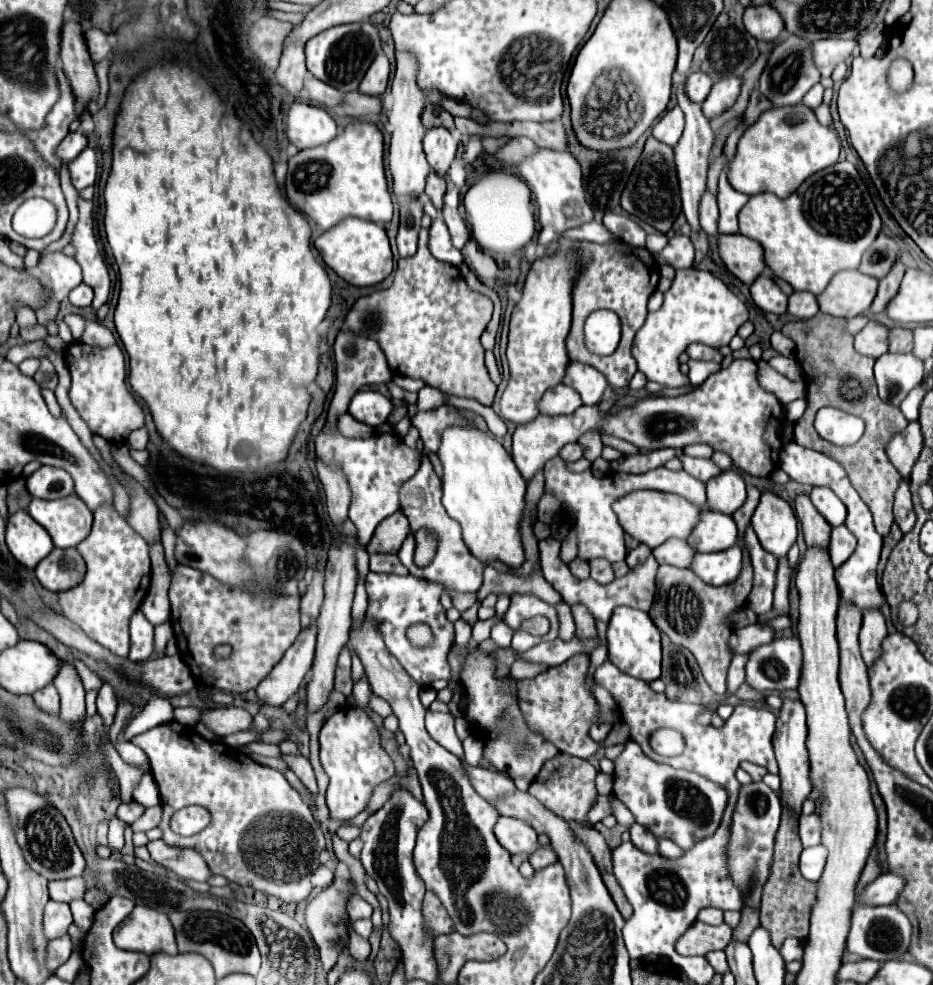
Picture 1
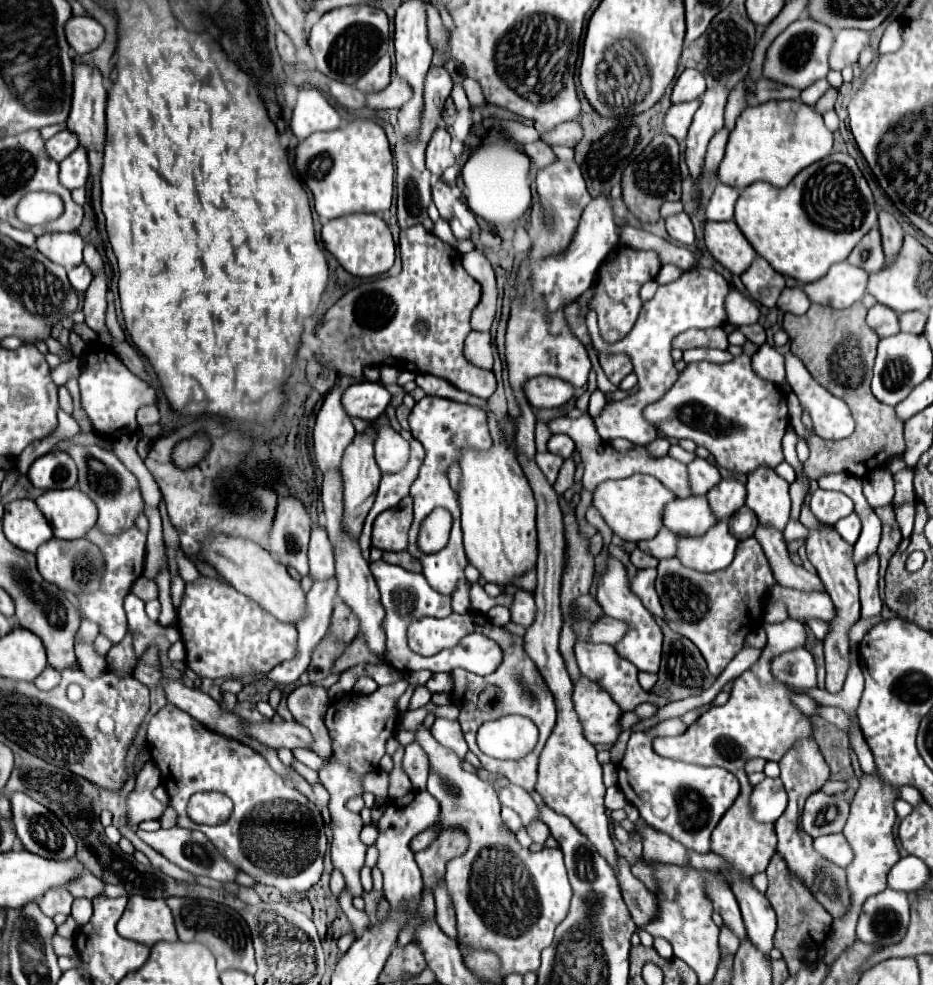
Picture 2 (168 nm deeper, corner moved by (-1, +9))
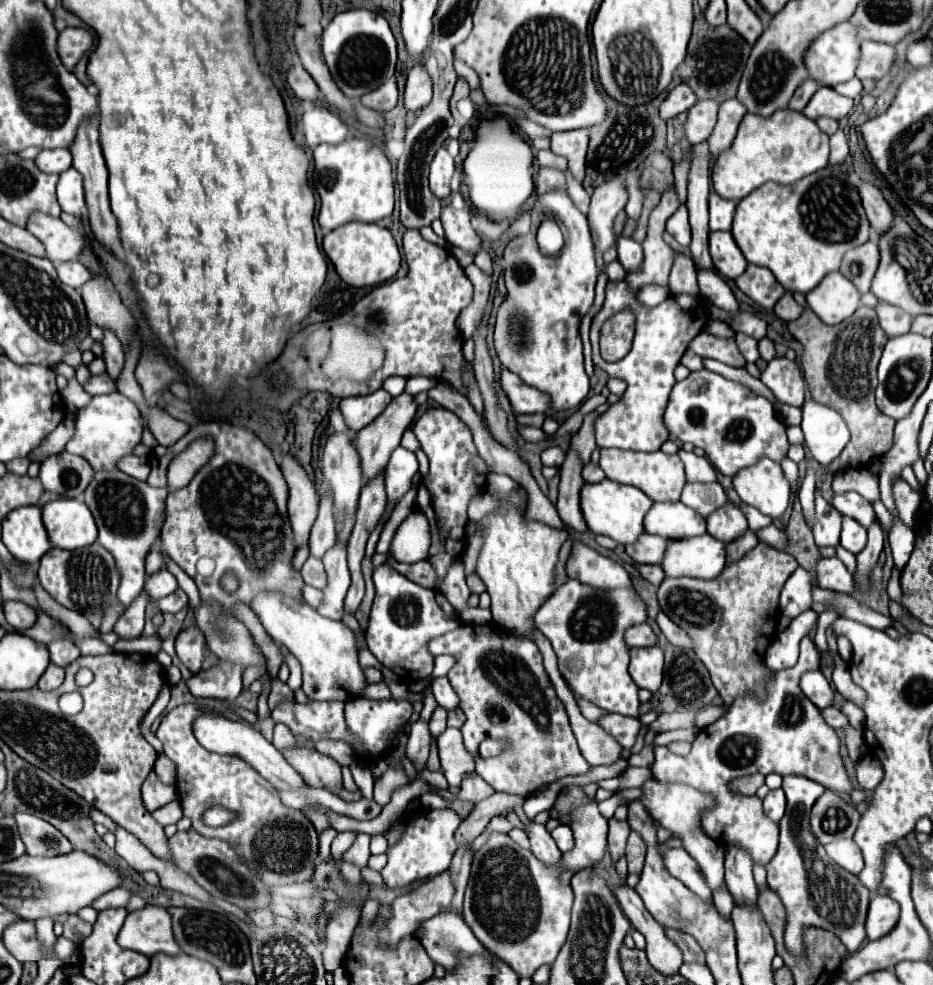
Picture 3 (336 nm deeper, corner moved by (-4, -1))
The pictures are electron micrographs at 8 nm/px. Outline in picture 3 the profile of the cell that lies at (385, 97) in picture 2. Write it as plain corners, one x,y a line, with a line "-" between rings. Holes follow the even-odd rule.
416,65
408,71
406,87
404,87
404,109
418,111
422,109
432,97
432,81
422,65

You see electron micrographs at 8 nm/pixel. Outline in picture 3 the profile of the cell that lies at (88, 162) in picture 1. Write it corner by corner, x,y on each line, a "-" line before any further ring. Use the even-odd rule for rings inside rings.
70,167
68,171
60,173
58,181
58,203
62,211
80,215
84,207
84,187
82,187
82,175

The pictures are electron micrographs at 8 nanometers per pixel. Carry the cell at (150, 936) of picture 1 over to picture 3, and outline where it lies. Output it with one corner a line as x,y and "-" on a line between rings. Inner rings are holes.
146,905
144,909
128,913
120,929
118,943
124,949
134,949
148,957
154,953
180,953
178,943
172,939
172,919
168,911
154,905

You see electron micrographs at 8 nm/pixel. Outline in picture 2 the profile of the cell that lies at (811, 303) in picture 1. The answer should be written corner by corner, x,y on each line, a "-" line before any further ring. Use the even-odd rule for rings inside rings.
785,287
785,289
781,291
779,301
777,301
777,307
779,307
781,311
793,313
793,315
803,315
803,313
807,313
809,305
811,305
811,301
809,301
809,297
805,297
805,293
803,293
801,287
795,287
795,289

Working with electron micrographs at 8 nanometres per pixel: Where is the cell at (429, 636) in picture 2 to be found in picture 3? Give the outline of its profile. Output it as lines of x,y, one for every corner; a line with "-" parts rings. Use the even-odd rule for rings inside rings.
496,623
460,625
428,643
430,655
450,653
458,663
450,669
448,679
460,697
460,709
466,715
462,725
464,745
474,755
476,773
496,791
530,797
542,785
562,777
577,776
590,771
582,757
574,733
568,723
564,705
554,693
548,673
542,665
542,653
536,643
516,637
-
486,737
508,737
512,749
500,757
482,759
478,745

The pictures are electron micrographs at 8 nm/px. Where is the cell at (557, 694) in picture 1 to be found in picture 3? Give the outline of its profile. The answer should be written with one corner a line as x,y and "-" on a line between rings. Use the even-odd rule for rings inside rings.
608,713
604,717
598,719
598,725
604,727
606,731
610,731
610,735
626,749
630,751
630,747
634,745
636,741
636,735
642,727
642,723
634,717
622,717
618,713

